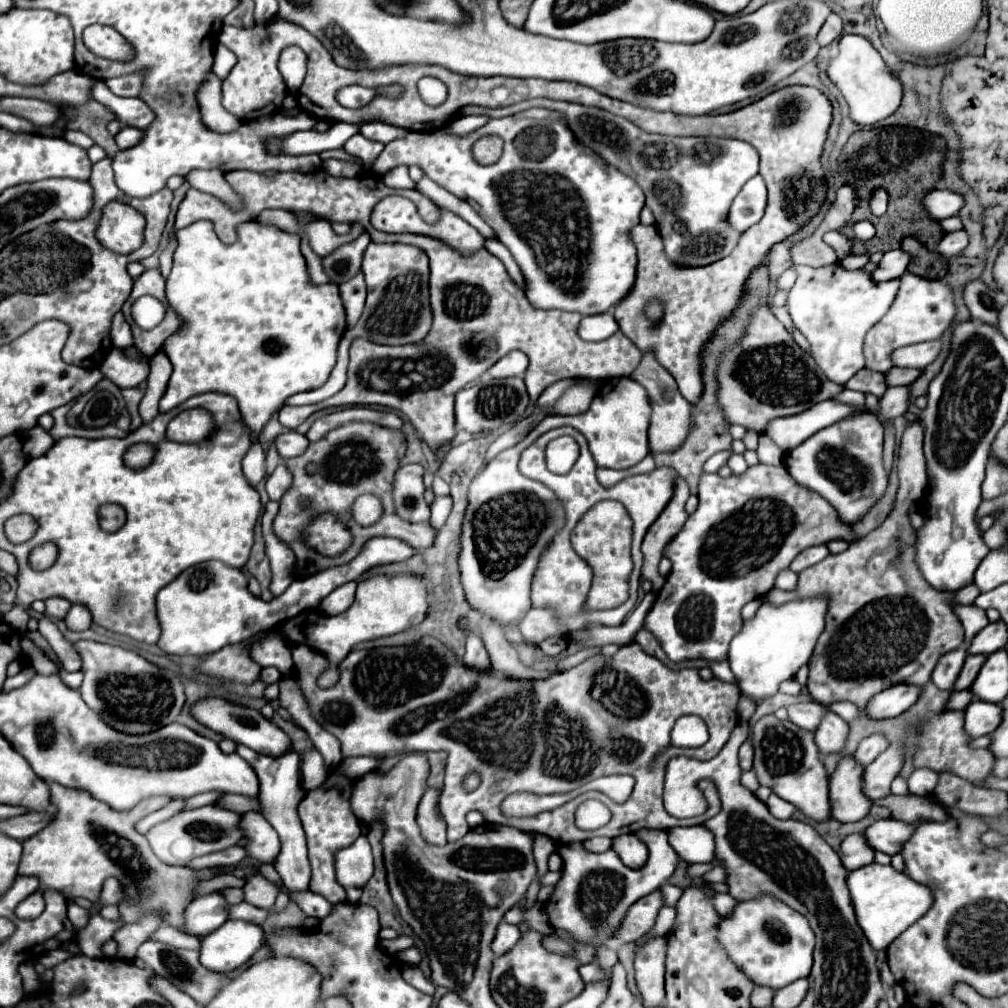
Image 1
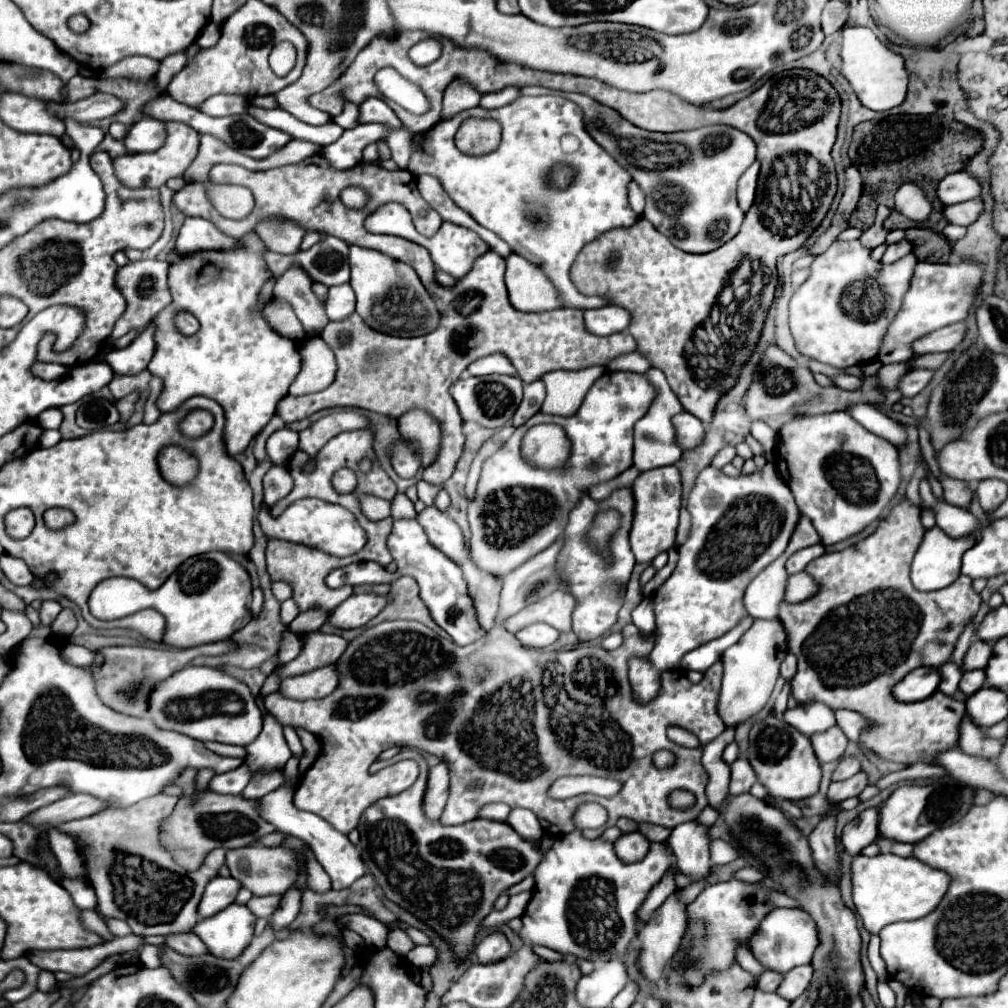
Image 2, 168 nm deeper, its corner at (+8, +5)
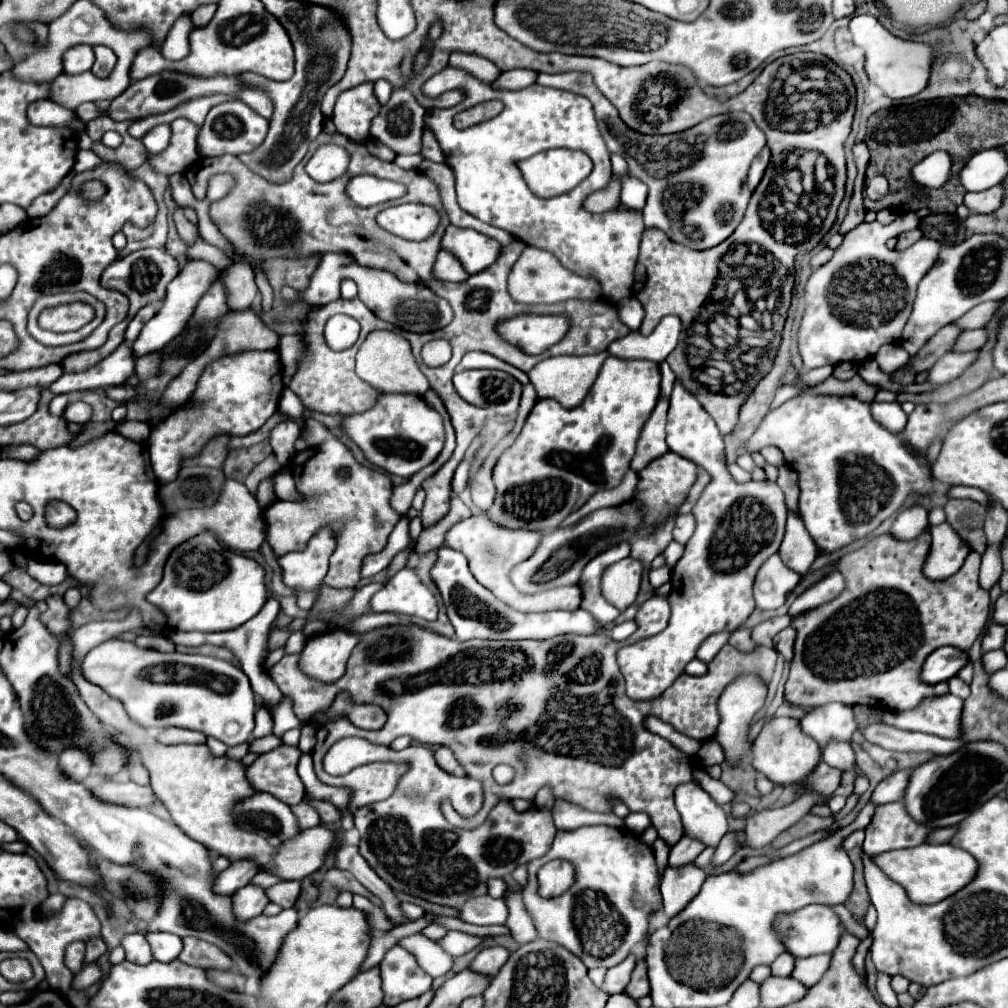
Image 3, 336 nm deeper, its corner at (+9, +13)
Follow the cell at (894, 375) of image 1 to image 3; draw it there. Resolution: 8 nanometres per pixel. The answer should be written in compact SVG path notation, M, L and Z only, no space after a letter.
M975 329L975 331L963 331L961 337L957 337L957 345L953 345L953 353L967 353L967 351L977 351L983 343L987 341L985 329Z

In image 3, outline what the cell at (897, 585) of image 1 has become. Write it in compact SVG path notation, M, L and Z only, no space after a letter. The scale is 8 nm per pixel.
M929 529L921 531L915 539L897 539L891 533L871 537L863 547L843 555L835 567L845 577L845 589L833 601L827 601L815 609L799 613L791 619L797 631L795 657L791 661L791 673L785 683L785 699L801 707L817 707L829 701L845 705L871 705L887 707L891 711L915 709L929 697L943 697L949 693L945 683L923 685L919 681L919 669L929 653L939 647L951 645L961 651L969 651L973 641L981 635L989 617L989 591L979 587L979 561L981 555L971 551L963 567L945 581L929 581L921 573L923 559L931 545Z

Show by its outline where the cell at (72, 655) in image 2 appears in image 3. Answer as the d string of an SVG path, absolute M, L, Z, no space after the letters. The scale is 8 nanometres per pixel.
M109 639L87 653L83 677L121 699L129 717L141 727L193 729L229 747L249 741L255 729L255 693L249 679L239 667L223 659L177 651L161 653Z

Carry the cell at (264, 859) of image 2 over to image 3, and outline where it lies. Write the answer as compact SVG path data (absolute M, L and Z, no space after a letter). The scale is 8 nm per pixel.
M75 669L73 679L89 709L105 725L119 729L139 747L141 761L151 773L153 793L163 801L173 823L179 825L191 839L203 843L209 851L215 851L217 855L225 855L229 861L251 859L255 861L259 871L269 871L271 875L289 881L299 881L323 865L327 851L333 847L333 833L327 827L319 825L301 831L297 837L293 837L293 841L285 841L285 845L279 847L271 847L266 838L237 827L231 817L231 807L235 801L255 791L245 779L245 767L239 761L233 761L229 757L213 757L207 745L161 745L151 737L147 741L145 737L141 737L141 727L135 725L125 713L125 707L121 707L121 701L109 697L101 687L85 681L79 669Z

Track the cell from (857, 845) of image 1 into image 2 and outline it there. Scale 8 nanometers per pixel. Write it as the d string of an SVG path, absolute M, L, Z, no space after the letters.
M870 807L862 811L854 821L850 821L844 831L842 831L842 847L850 855L858 855L864 845L870 845L874 837L878 837L878 819L880 819L880 809Z

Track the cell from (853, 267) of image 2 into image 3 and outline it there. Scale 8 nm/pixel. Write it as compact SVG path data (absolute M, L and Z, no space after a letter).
M907 213L893 221L891 225L881 225L877 221L873 223L861 223L857 229L851 229L843 243L835 249L831 261L815 269L805 285L805 313L797 331L797 343L799 353L803 357L805 369L815 369L823 365L835 365L841 361L867 361L873 357L881 345L893 343L901 337L901 331L911 315L911 305L915 299L917 283L923 279L923 275L933 267L941 245L933 239L921 237L913 247L905 251L891 251L887 249L887 239L897 237L903 231L909 231L917 227L915 213Z

